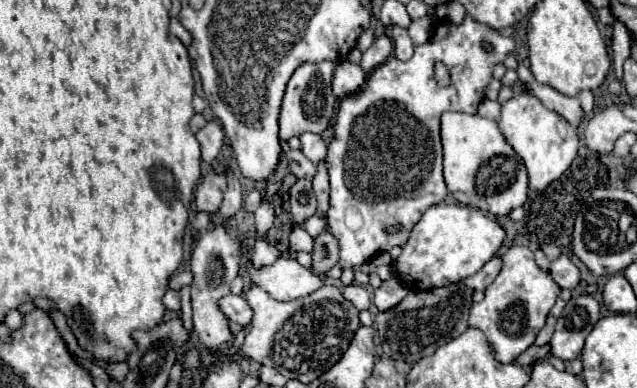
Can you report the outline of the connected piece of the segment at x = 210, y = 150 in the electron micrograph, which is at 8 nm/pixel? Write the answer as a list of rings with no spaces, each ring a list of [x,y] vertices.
[[[212,119],[210,123],[206,123],[198,133],[196,139],[202,147],[202,159],[206,163],[212,163],[216,159],[216,155],[220,153],[222,145],[224,145],[224,131],[218,119]]]

